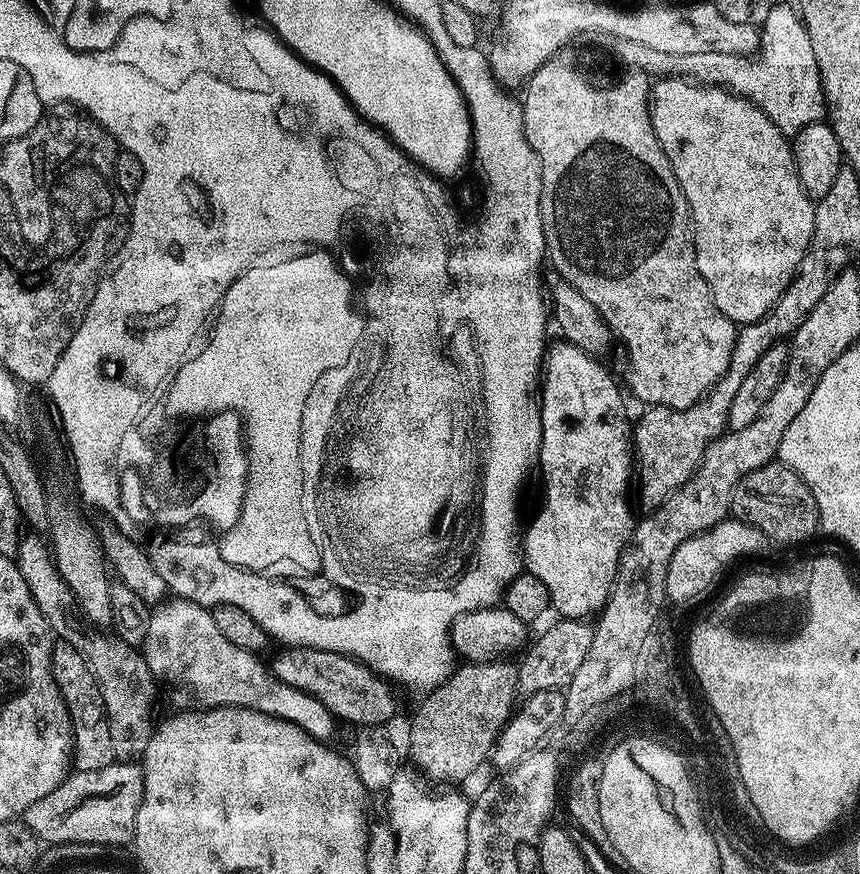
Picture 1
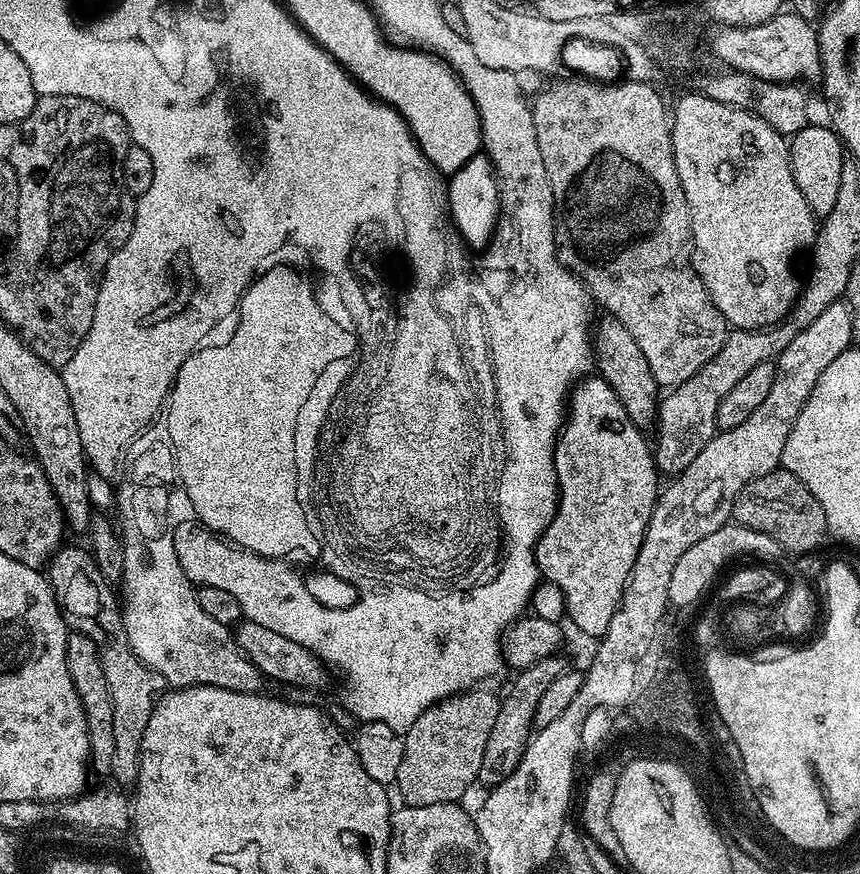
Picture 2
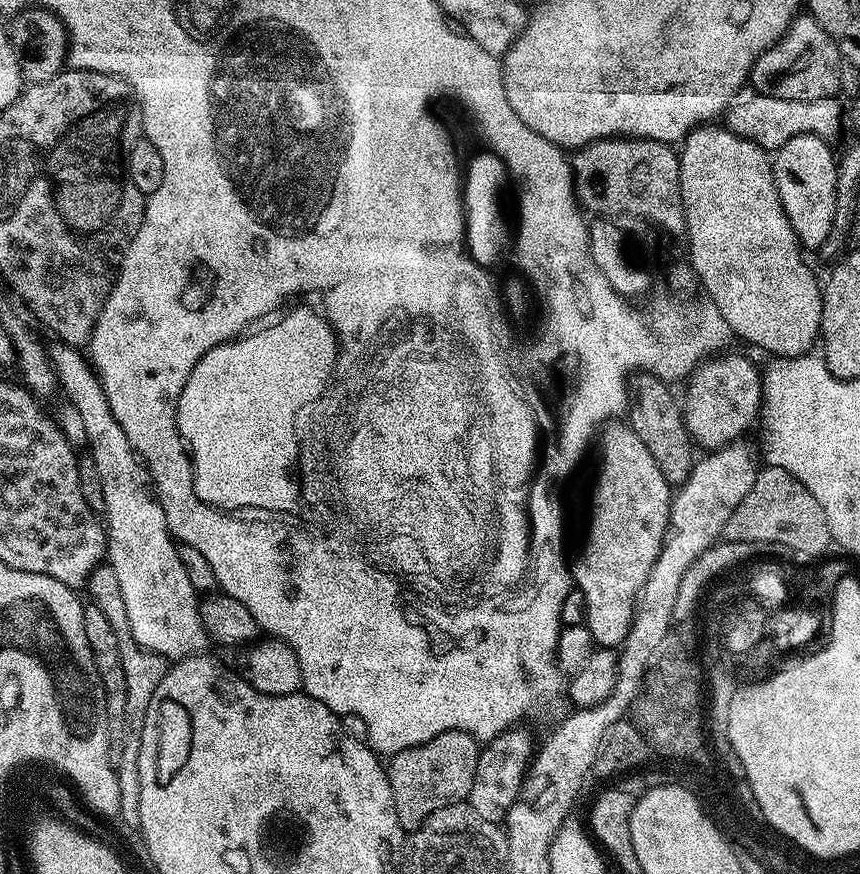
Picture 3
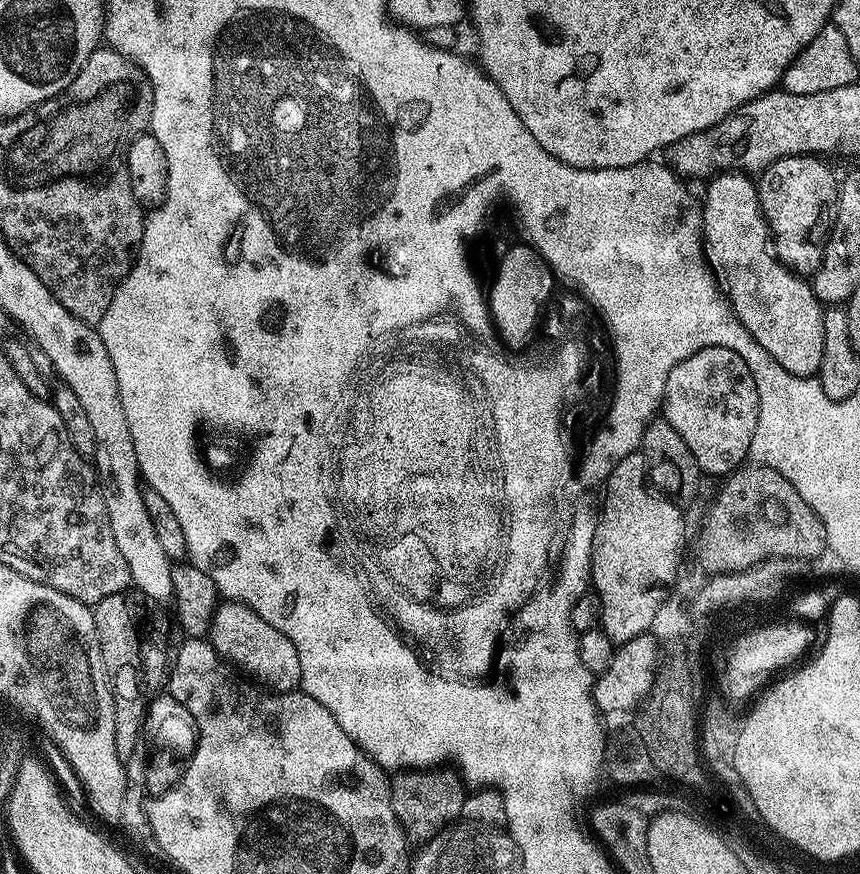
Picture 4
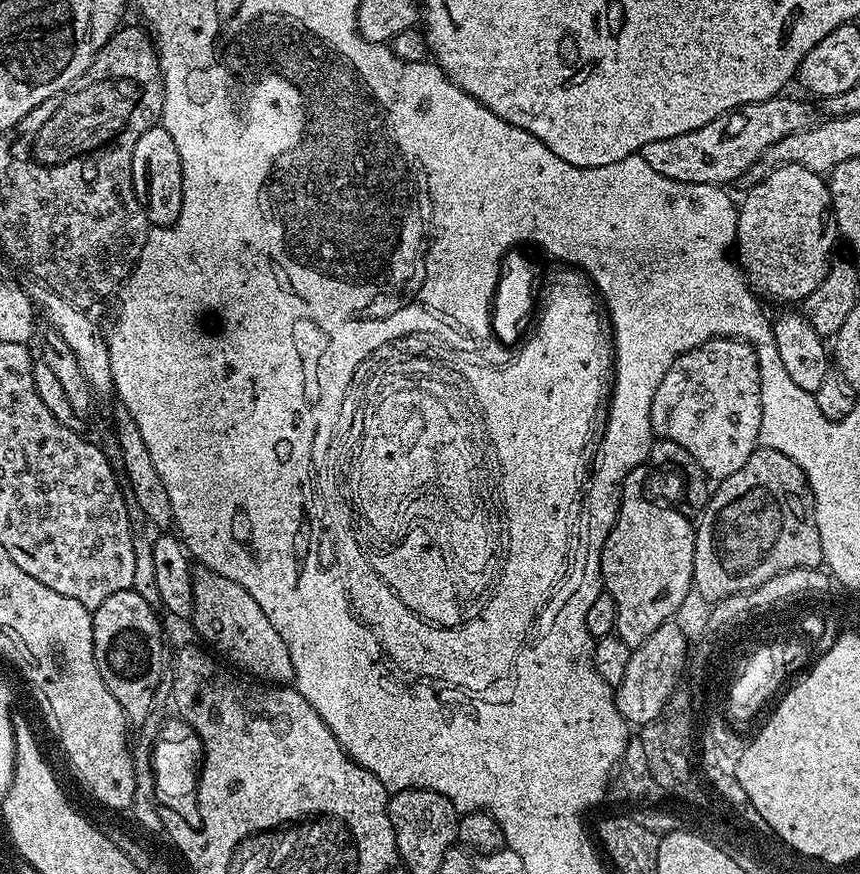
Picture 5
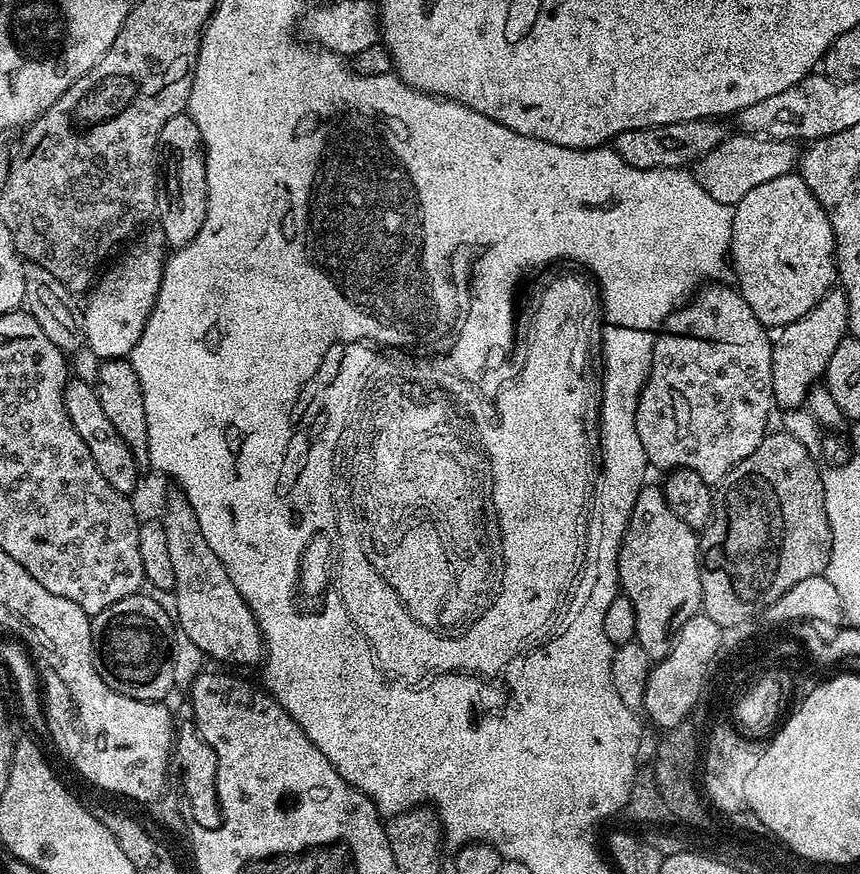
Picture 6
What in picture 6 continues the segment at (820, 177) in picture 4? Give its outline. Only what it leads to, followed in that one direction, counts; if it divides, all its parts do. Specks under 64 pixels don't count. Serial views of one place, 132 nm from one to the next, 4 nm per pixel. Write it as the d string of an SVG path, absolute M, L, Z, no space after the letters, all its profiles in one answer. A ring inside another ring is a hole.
M789 174L782 178L773 178L771 182L762 182L762 186L754 186L754 190L750 190L750 194L746 194L746 198L742 198L735 204L732 209L730 264L734 269L734 280L736 276L737 282L735 281L735 283L738 285L741 298L746 302L746 306L750 306L750 310L754 310L754 318L758 318L758 322L769 330L781 330L788 324L796 322L834 288L838 280L836 275L836 239L832 233L830 218L826 214L826 210L822 210L818 198L814 198L814 194L810 194L810 186L806 186L806 182L799 174Z

